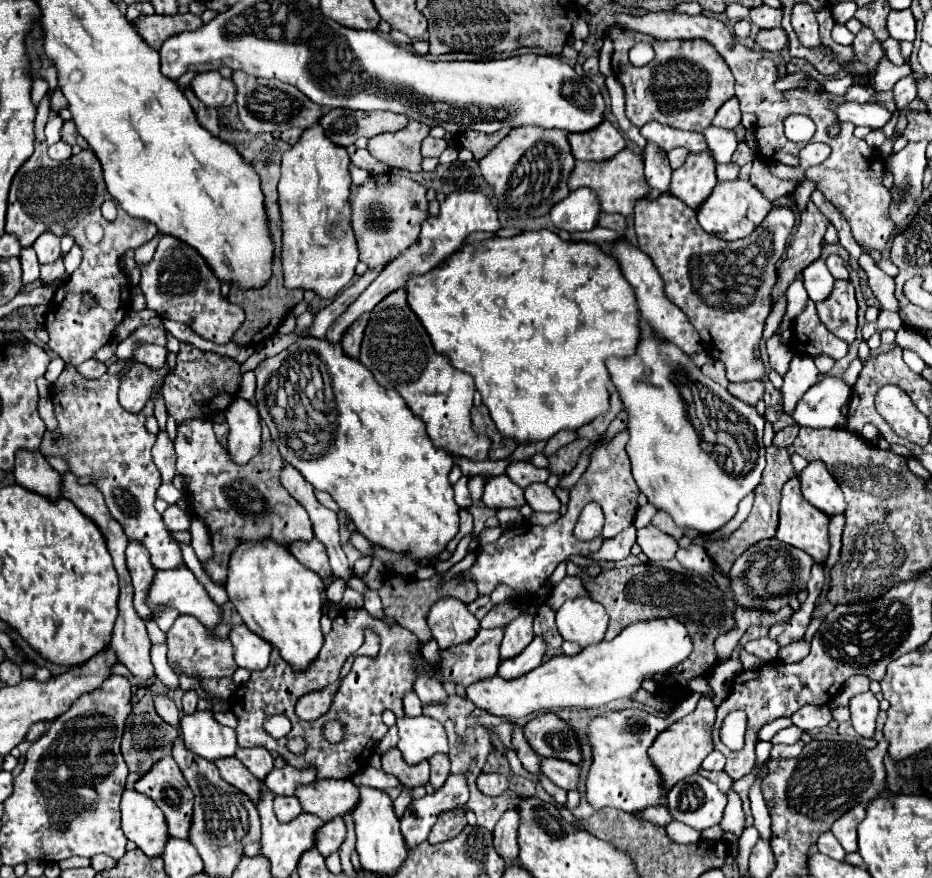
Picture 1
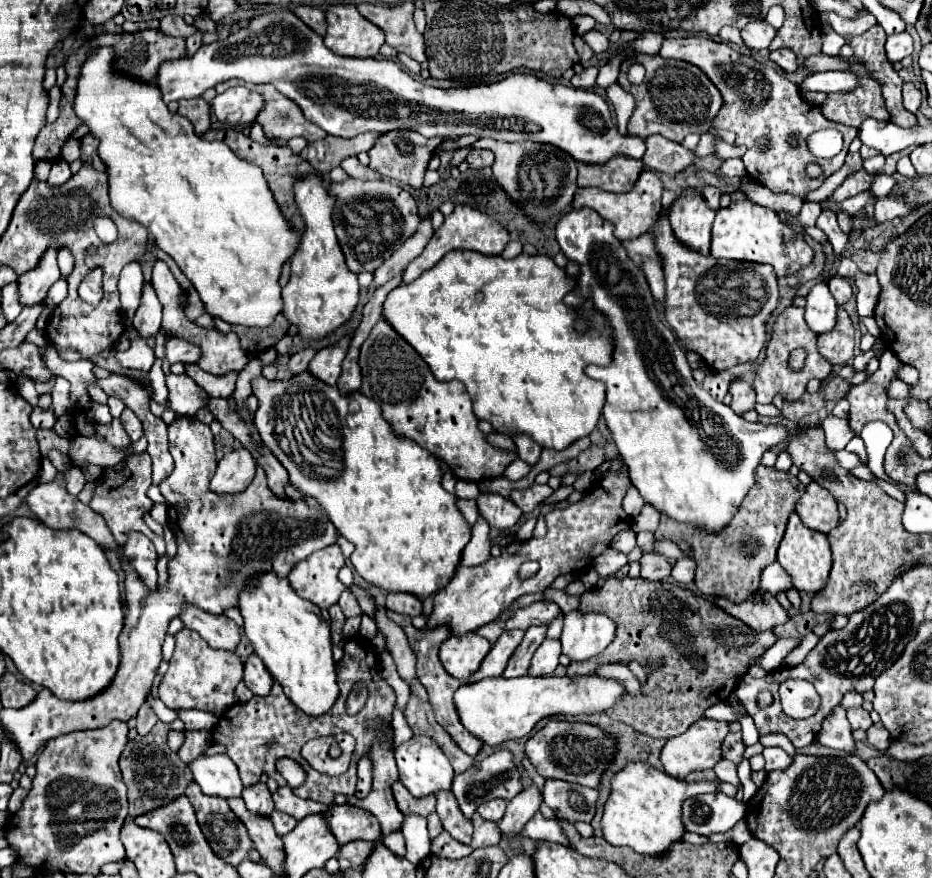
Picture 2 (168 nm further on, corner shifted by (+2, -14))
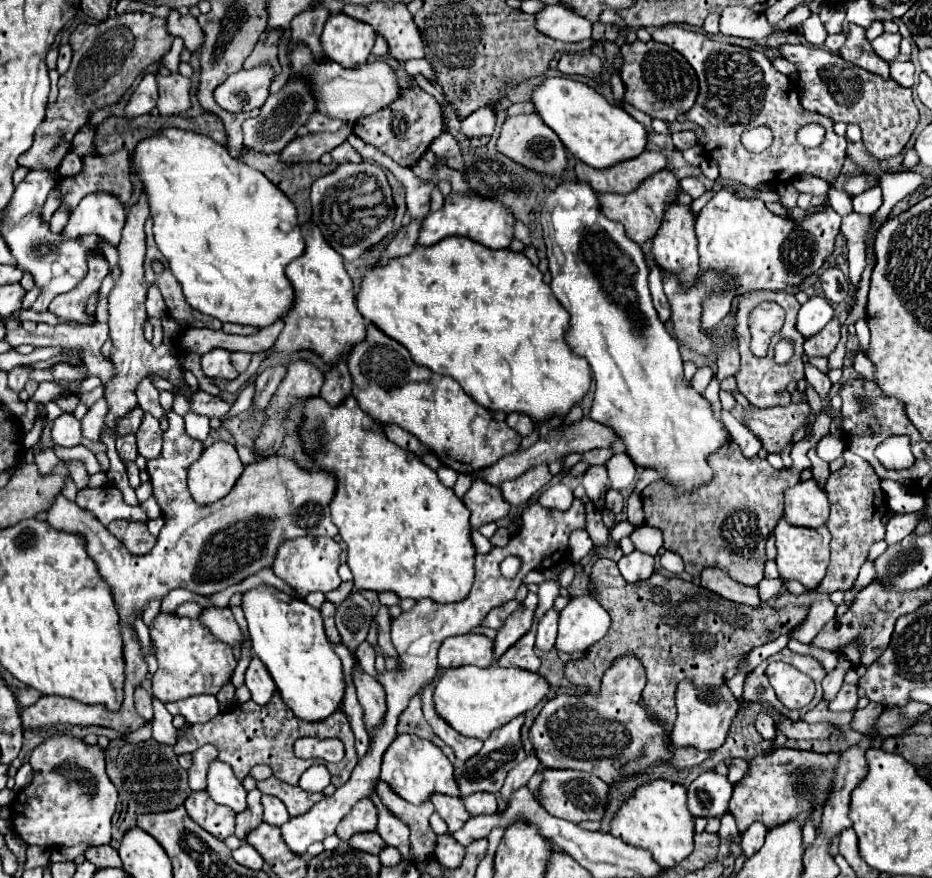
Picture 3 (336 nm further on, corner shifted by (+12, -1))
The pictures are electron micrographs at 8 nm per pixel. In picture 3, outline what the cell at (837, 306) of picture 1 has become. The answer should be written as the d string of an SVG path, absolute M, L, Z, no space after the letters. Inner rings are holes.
M831 319L821 329L821 333L817 333L817 335L813 335L805 341L805 355L809 355L809 357L819 357L819 355L829 357L835 351L839 339L841 339L841 321Z

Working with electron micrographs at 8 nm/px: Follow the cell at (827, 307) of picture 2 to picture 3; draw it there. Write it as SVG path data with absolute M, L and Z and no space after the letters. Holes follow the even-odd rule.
M811 295L807 303L801 305L797 315L797 331L803 337L819 333L833 319L833 305L819 295Z

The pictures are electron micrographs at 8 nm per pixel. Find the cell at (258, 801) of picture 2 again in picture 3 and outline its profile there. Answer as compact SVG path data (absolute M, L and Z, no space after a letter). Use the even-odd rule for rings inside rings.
M253 789L247 793L247 807L237 813L237 829L235 829L235 835L245 841L245 835L255 829L261 819L263 819L263 809L261 809L261 791L259 789Z

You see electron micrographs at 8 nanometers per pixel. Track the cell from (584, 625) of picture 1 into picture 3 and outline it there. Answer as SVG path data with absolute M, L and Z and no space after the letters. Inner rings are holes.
M573 597L559 613L559 635L555 649L565 653L587 651L609 631L609 613L591 597Z

